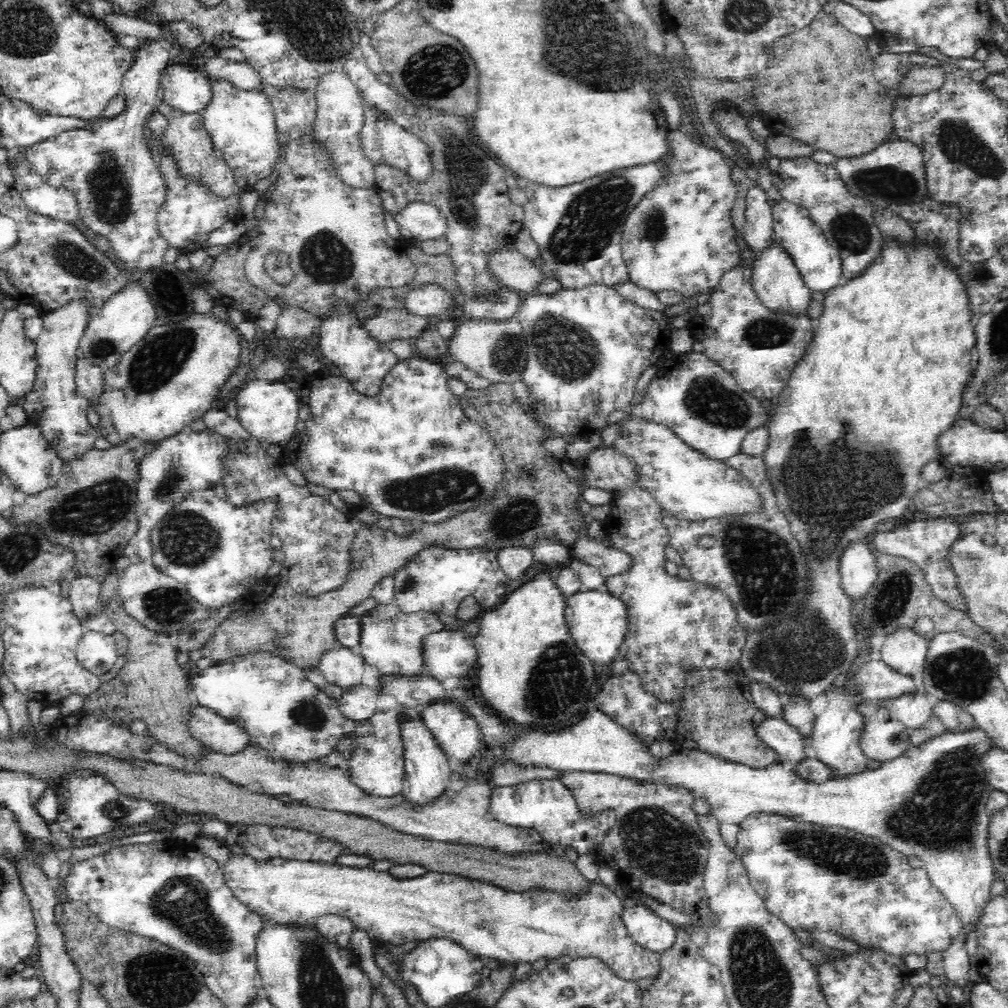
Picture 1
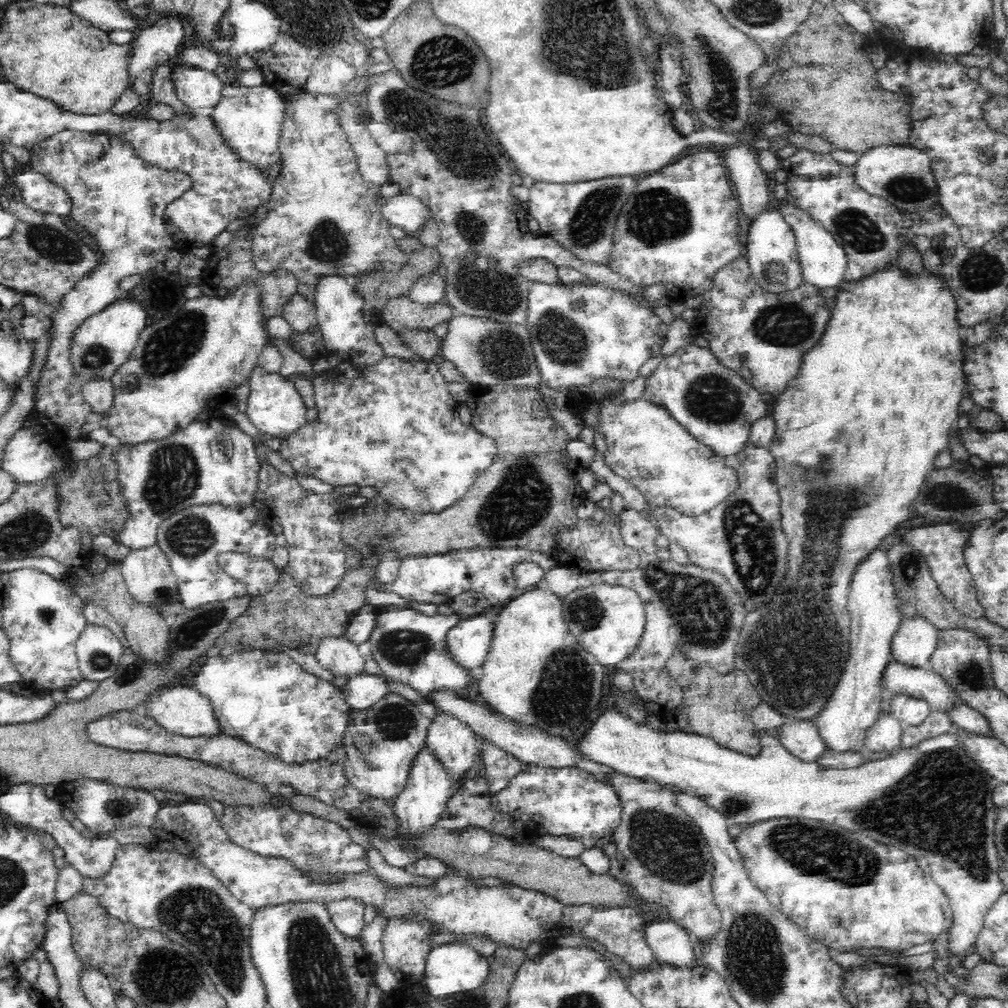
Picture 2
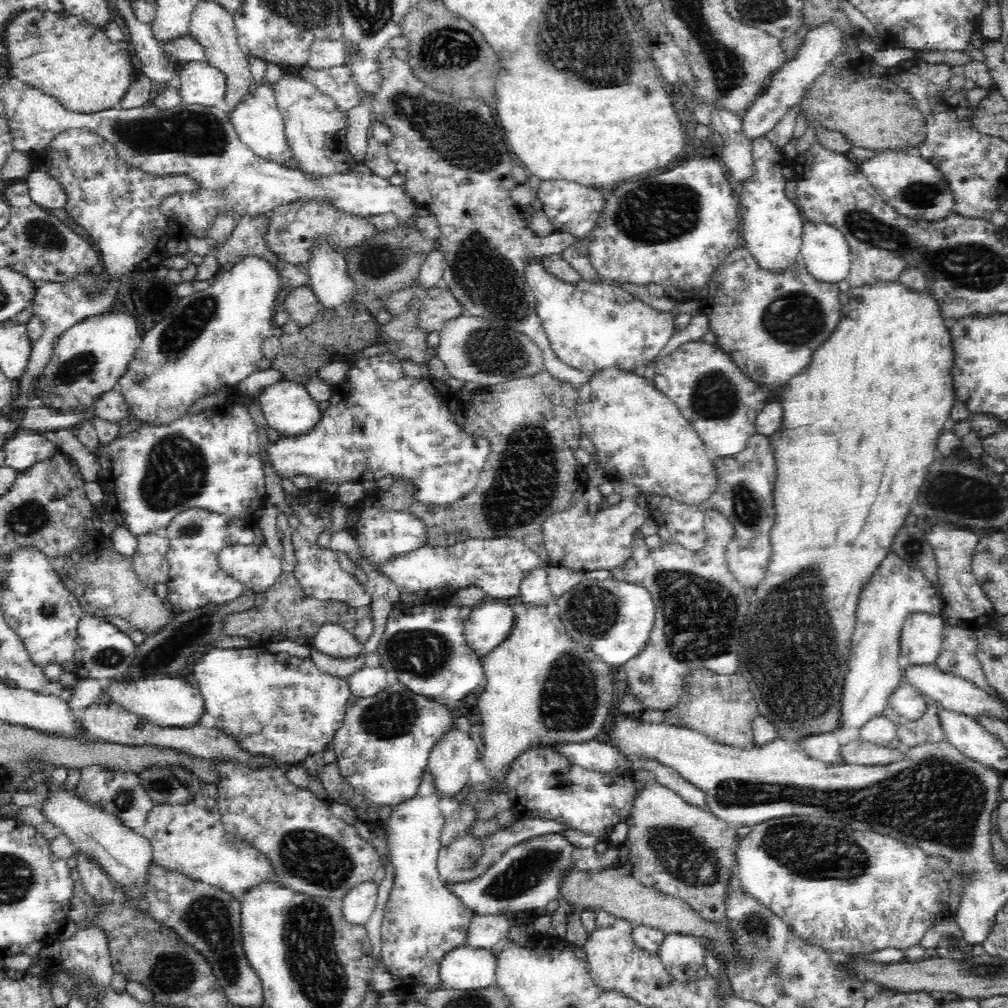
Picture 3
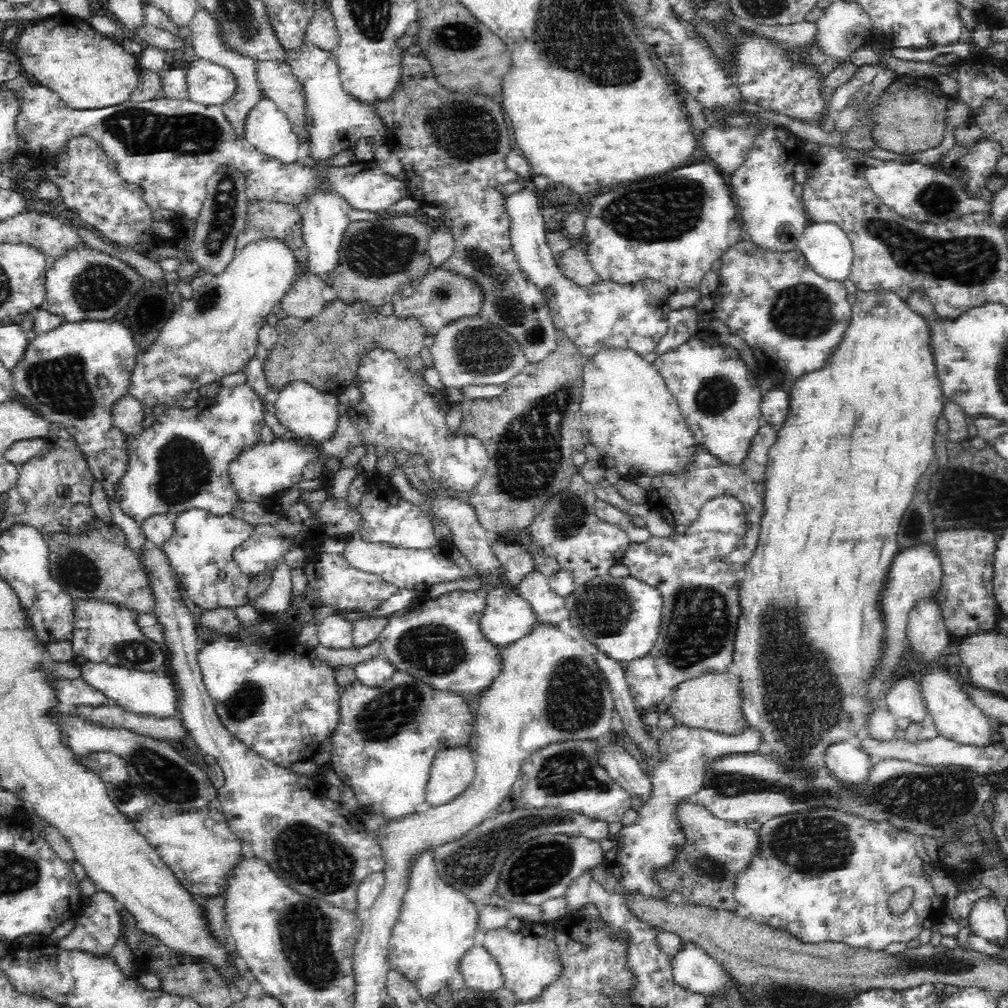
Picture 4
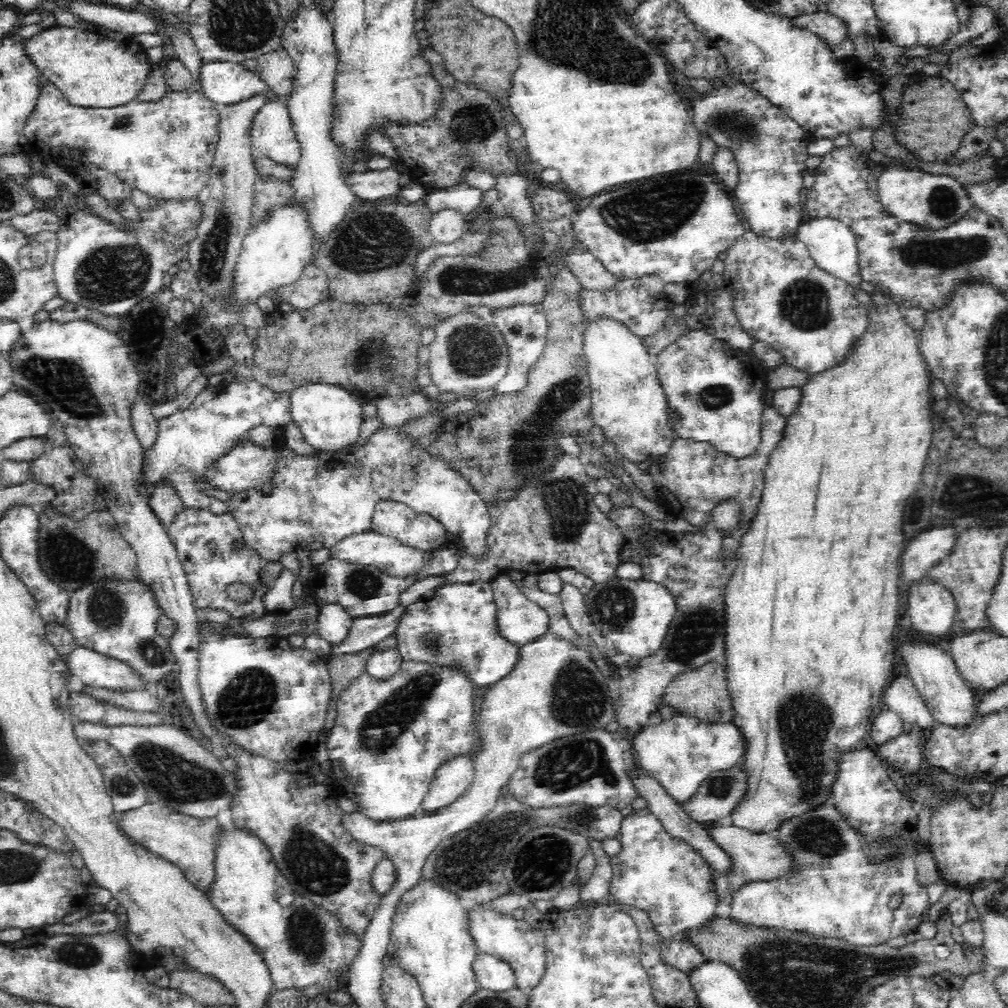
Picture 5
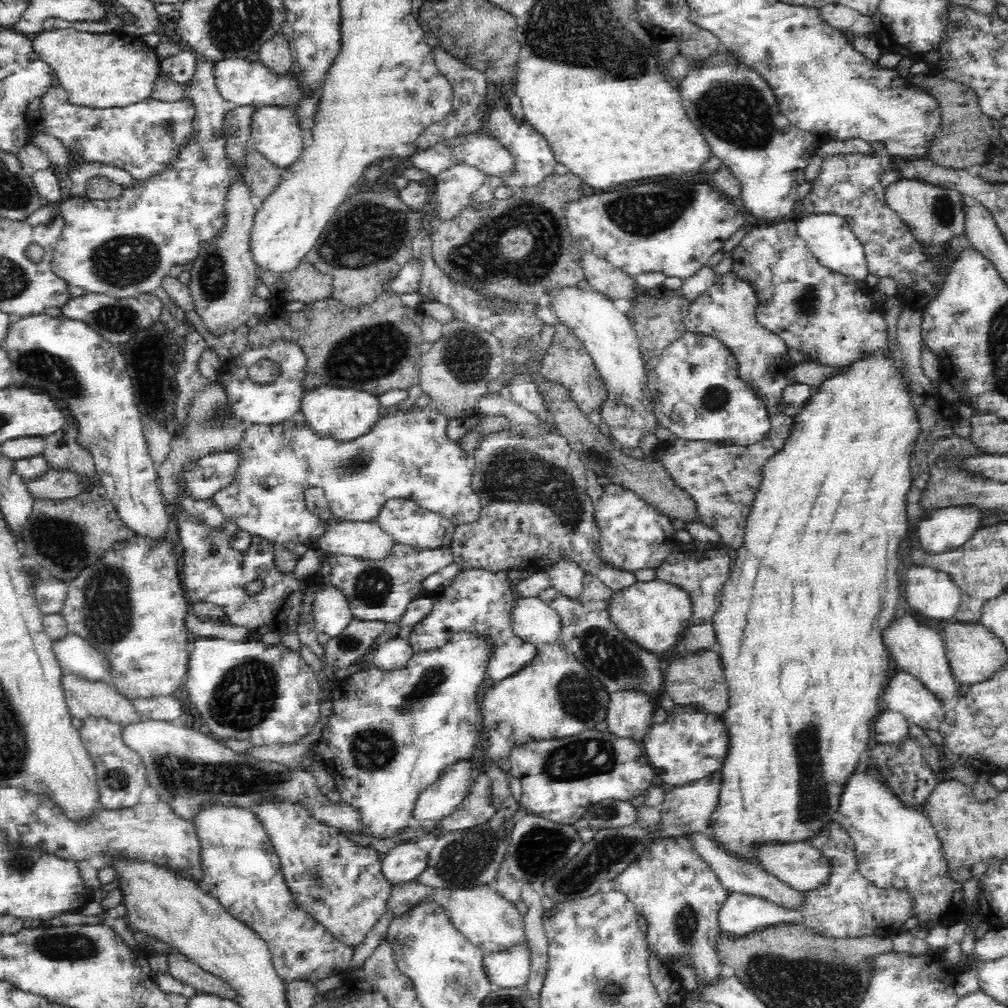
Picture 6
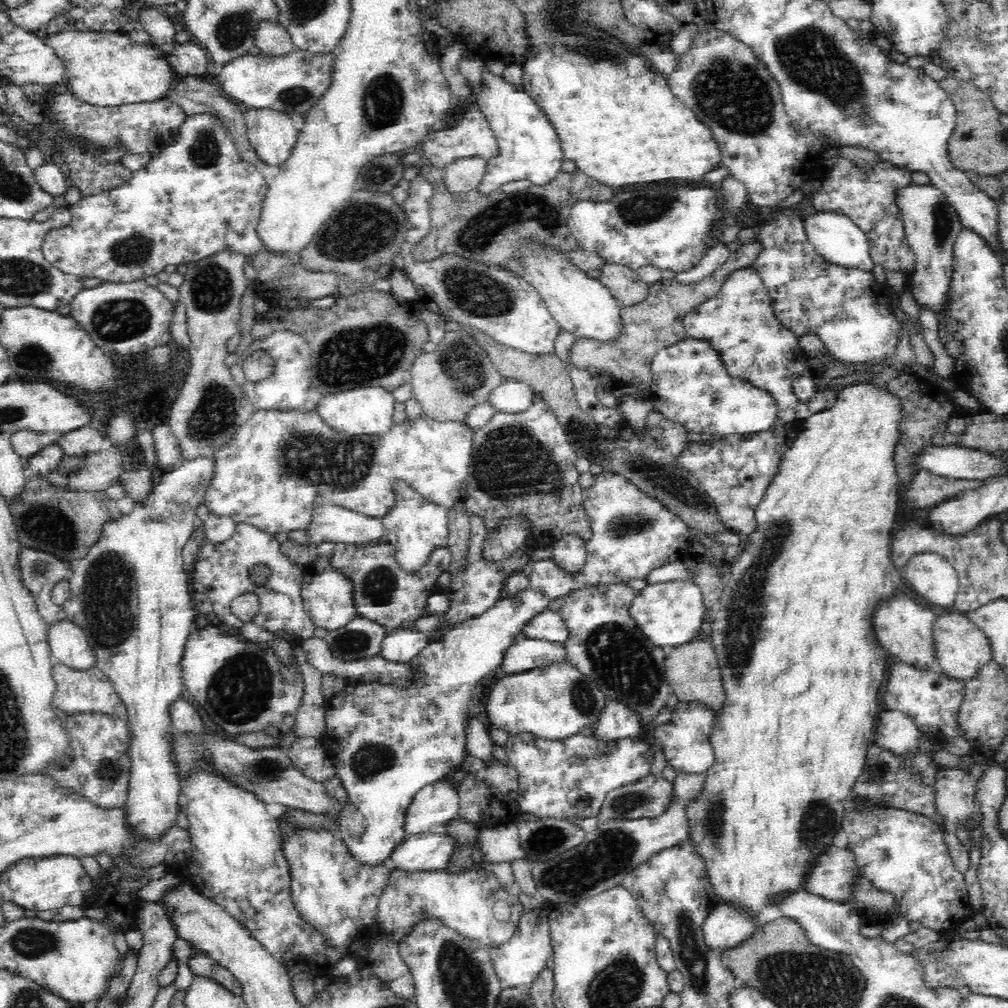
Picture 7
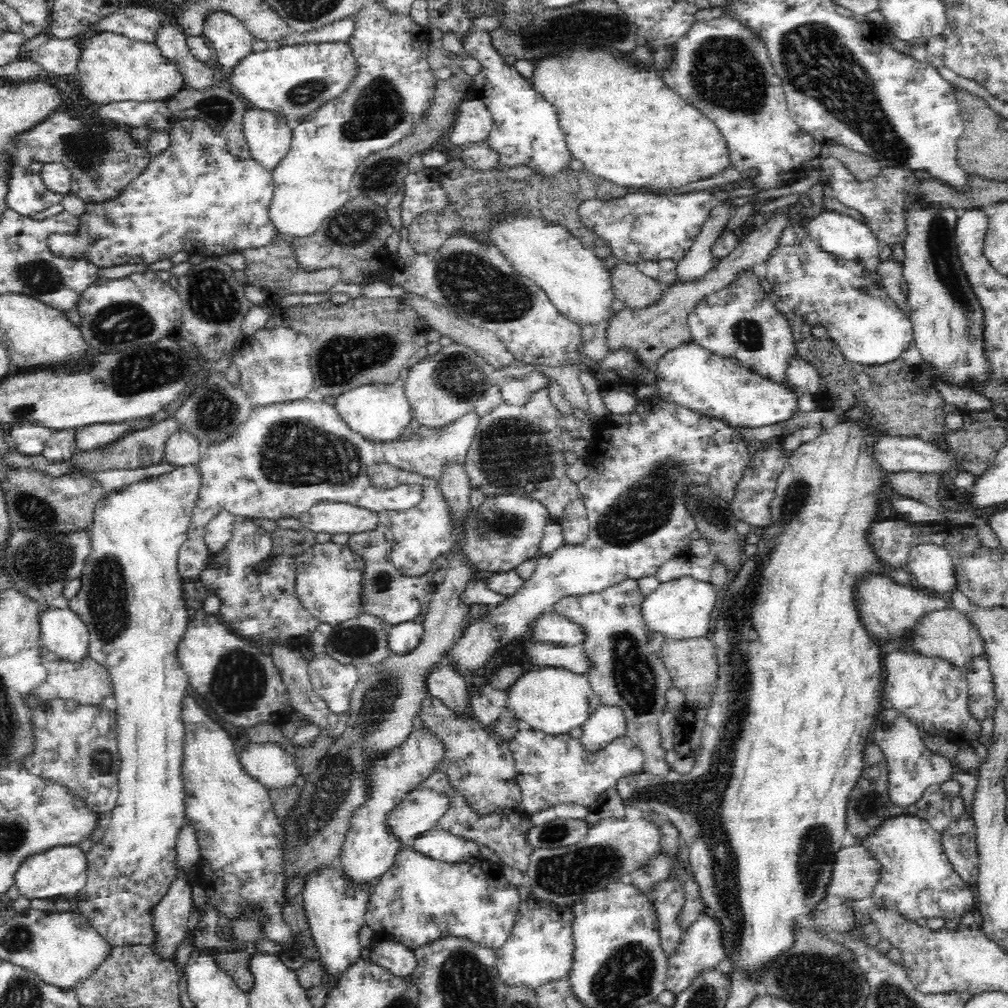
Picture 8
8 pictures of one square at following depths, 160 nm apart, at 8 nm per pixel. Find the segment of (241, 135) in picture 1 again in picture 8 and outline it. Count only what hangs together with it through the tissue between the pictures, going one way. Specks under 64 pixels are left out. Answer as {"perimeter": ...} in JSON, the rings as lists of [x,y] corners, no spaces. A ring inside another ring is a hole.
{"perimeter":[[[248,106],[243,133],[250,157],[262,168],[273,171],[291,147],[293,130],[284,115]]]}

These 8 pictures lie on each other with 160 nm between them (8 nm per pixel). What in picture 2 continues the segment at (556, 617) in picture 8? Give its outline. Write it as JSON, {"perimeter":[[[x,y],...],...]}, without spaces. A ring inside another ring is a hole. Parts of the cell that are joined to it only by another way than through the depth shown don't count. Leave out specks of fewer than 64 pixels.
{"perimeter":[[[485,611],[472,616],[463,616],[448,633],[449,652],[467,670],[482,667],[486,660],[494,634],[494,618]]]}

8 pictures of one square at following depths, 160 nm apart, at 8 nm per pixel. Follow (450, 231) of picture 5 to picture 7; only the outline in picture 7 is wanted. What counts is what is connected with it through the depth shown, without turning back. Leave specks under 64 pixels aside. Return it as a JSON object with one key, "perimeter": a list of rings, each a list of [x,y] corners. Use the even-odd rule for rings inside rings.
{"perimeter":[[[482,155],[453,160],[445,167],[445,184],[452,192],[474,190],[482,183],[488,161]]]}

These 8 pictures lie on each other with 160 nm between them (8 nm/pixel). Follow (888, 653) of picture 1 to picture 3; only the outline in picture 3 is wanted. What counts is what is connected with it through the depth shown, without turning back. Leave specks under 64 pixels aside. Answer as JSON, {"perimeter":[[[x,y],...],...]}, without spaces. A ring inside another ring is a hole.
{"perimeter":[[[910,614],[900,636],[900,662],[908,666],[932,666],[940,656],[945,625],[941,614]]]}

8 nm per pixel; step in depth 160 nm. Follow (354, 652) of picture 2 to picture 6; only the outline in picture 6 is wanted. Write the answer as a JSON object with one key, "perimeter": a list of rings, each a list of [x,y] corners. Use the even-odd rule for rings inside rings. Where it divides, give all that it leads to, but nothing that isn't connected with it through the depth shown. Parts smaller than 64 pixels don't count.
{"perimeter":[[[314,579],[310,587],[313,592],[313,630],[324,632],[329,638],[338,636],[354,619],[349,598],[338,586],[322,585]]]}

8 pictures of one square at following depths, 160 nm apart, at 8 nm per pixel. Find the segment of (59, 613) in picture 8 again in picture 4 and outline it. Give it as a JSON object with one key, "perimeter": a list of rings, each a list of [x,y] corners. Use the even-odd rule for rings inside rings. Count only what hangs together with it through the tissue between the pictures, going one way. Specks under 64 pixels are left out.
{"perimeter":[[[84,661],[79,668],[81,669],[81,677],[88,685],[93,686],[129,711],[160,717],[180,716],[176,709],[177,699],[174,682],[164,672],[154,674],[154,672],[145,672],[144,670],[130,670],[124,666],[113,666],[106,661]]]}

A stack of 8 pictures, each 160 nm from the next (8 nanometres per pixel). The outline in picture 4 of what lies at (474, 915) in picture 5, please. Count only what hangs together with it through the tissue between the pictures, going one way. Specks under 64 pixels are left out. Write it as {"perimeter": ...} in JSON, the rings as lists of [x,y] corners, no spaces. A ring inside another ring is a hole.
{"perimeter":[[[526,922],[520,932],[510,932],[506,926],[485,930],[482,946],[500,963],[504,986],[514,991],[520,1003],[538,998],[538,994],[556,978],[561,969],[554,930],[542,922]]]}

